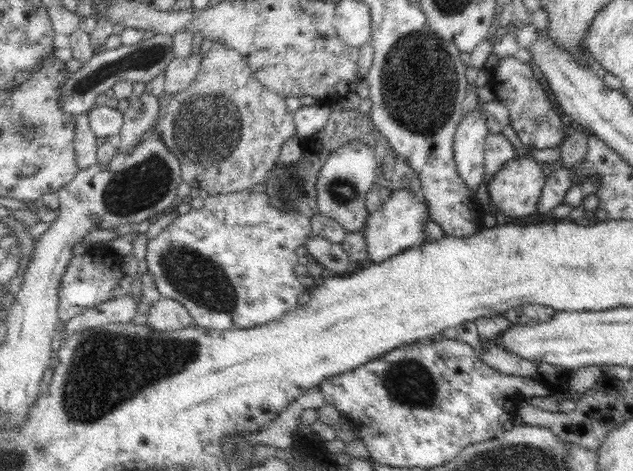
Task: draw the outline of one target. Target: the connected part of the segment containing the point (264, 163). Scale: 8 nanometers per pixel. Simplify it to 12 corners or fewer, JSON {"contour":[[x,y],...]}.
{"contour":[[216,41],[152,129],[209,195],[265,186],[285,97]]}

